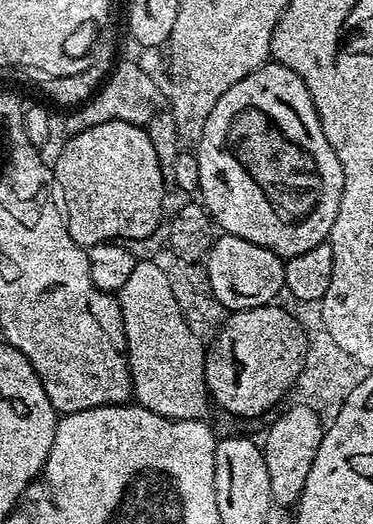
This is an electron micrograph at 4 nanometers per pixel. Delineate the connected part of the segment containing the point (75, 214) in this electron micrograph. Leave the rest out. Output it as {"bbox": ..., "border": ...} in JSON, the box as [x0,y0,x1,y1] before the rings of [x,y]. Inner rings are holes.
{"bbox":[55,119,167,248],"border":[[[115,119],[74,133],[65,143],[55,173],[65,201],[65,219],[69,222],[71,240],[75,240],[75,244],[88,248],[100,242],[149,238],[156,232],[161,218],[163,222],[161,205],[167,189],[165,171],[144,126]]]}

